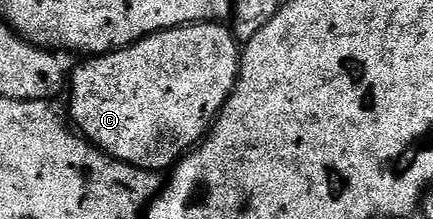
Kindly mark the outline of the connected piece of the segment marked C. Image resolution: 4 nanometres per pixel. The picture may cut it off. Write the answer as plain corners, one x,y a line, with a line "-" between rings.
204,22
201,24
186,24
184,28
170,28
164,32
158,32
152,36
146,36
144,40
138,40
136,44
130,44
128,48
122,48
116,52
105,52
92,55
79,69
75,68
69,77
69,94
71,92
71,116
75,119
74,127
96,148
112,156
114,160
120,160
126,164
132,164
138,168
144,168
150,172
160,174
174,169
175,165
196,147
210,132
219,112
227,104
228,98
235,90
235,83
239,81
239,65
241,63
241,45
235,39
235,33
230,27
219,22

